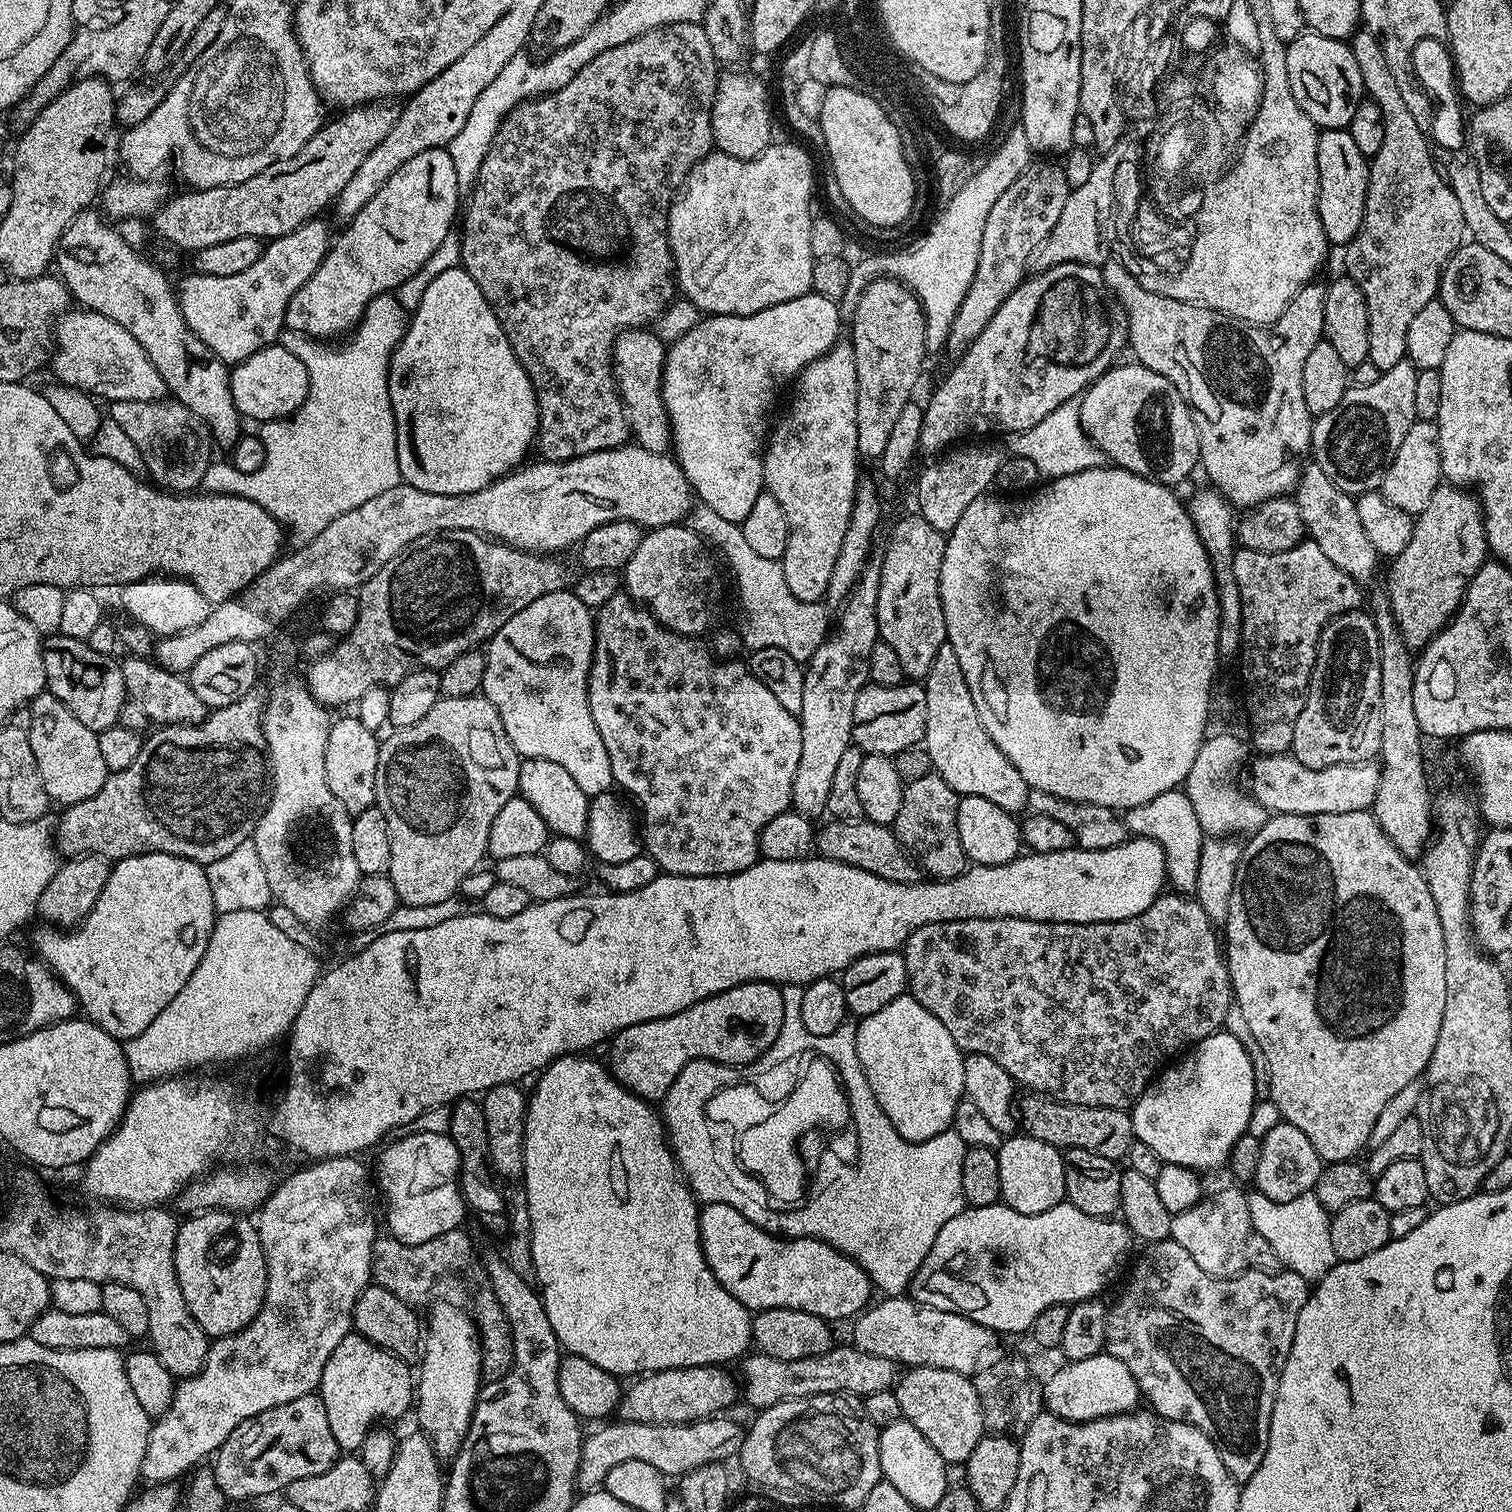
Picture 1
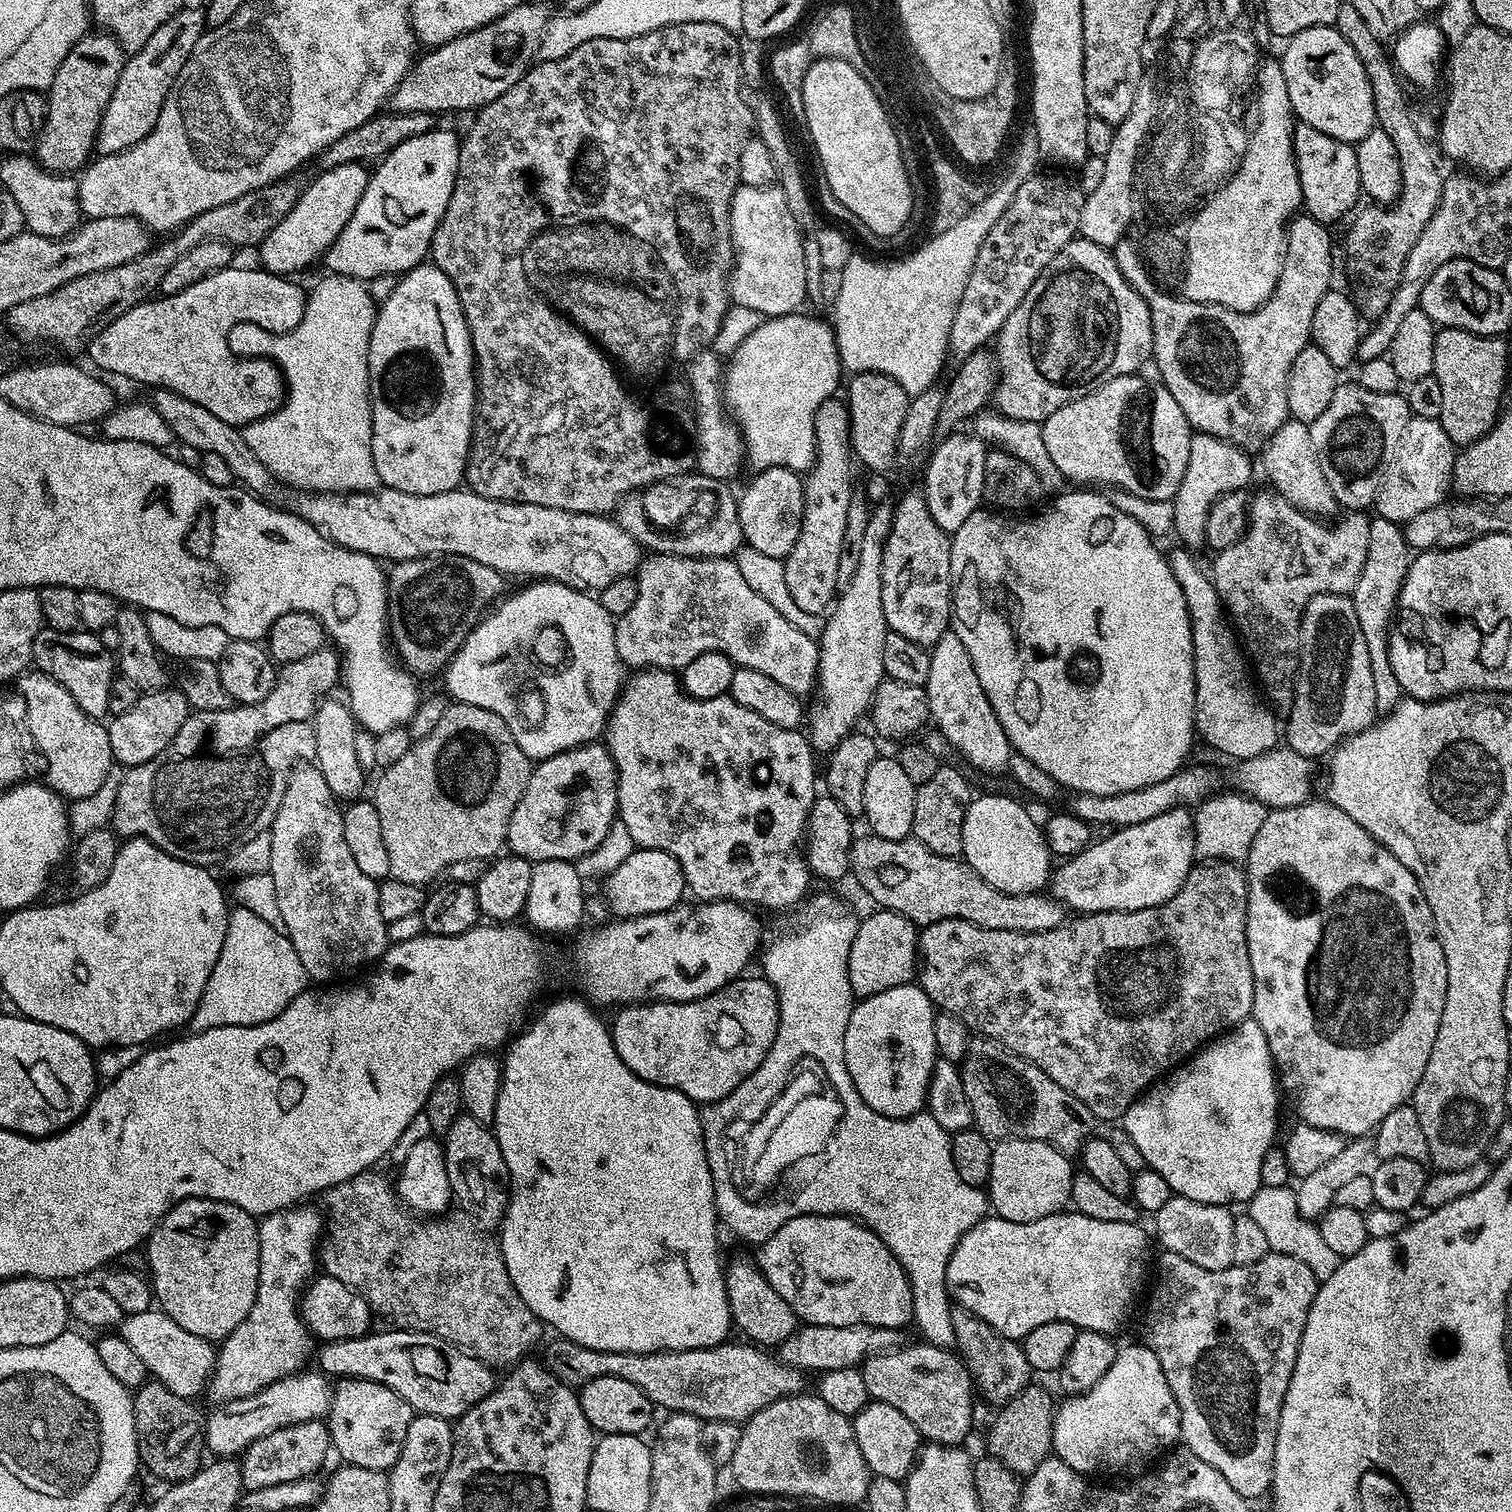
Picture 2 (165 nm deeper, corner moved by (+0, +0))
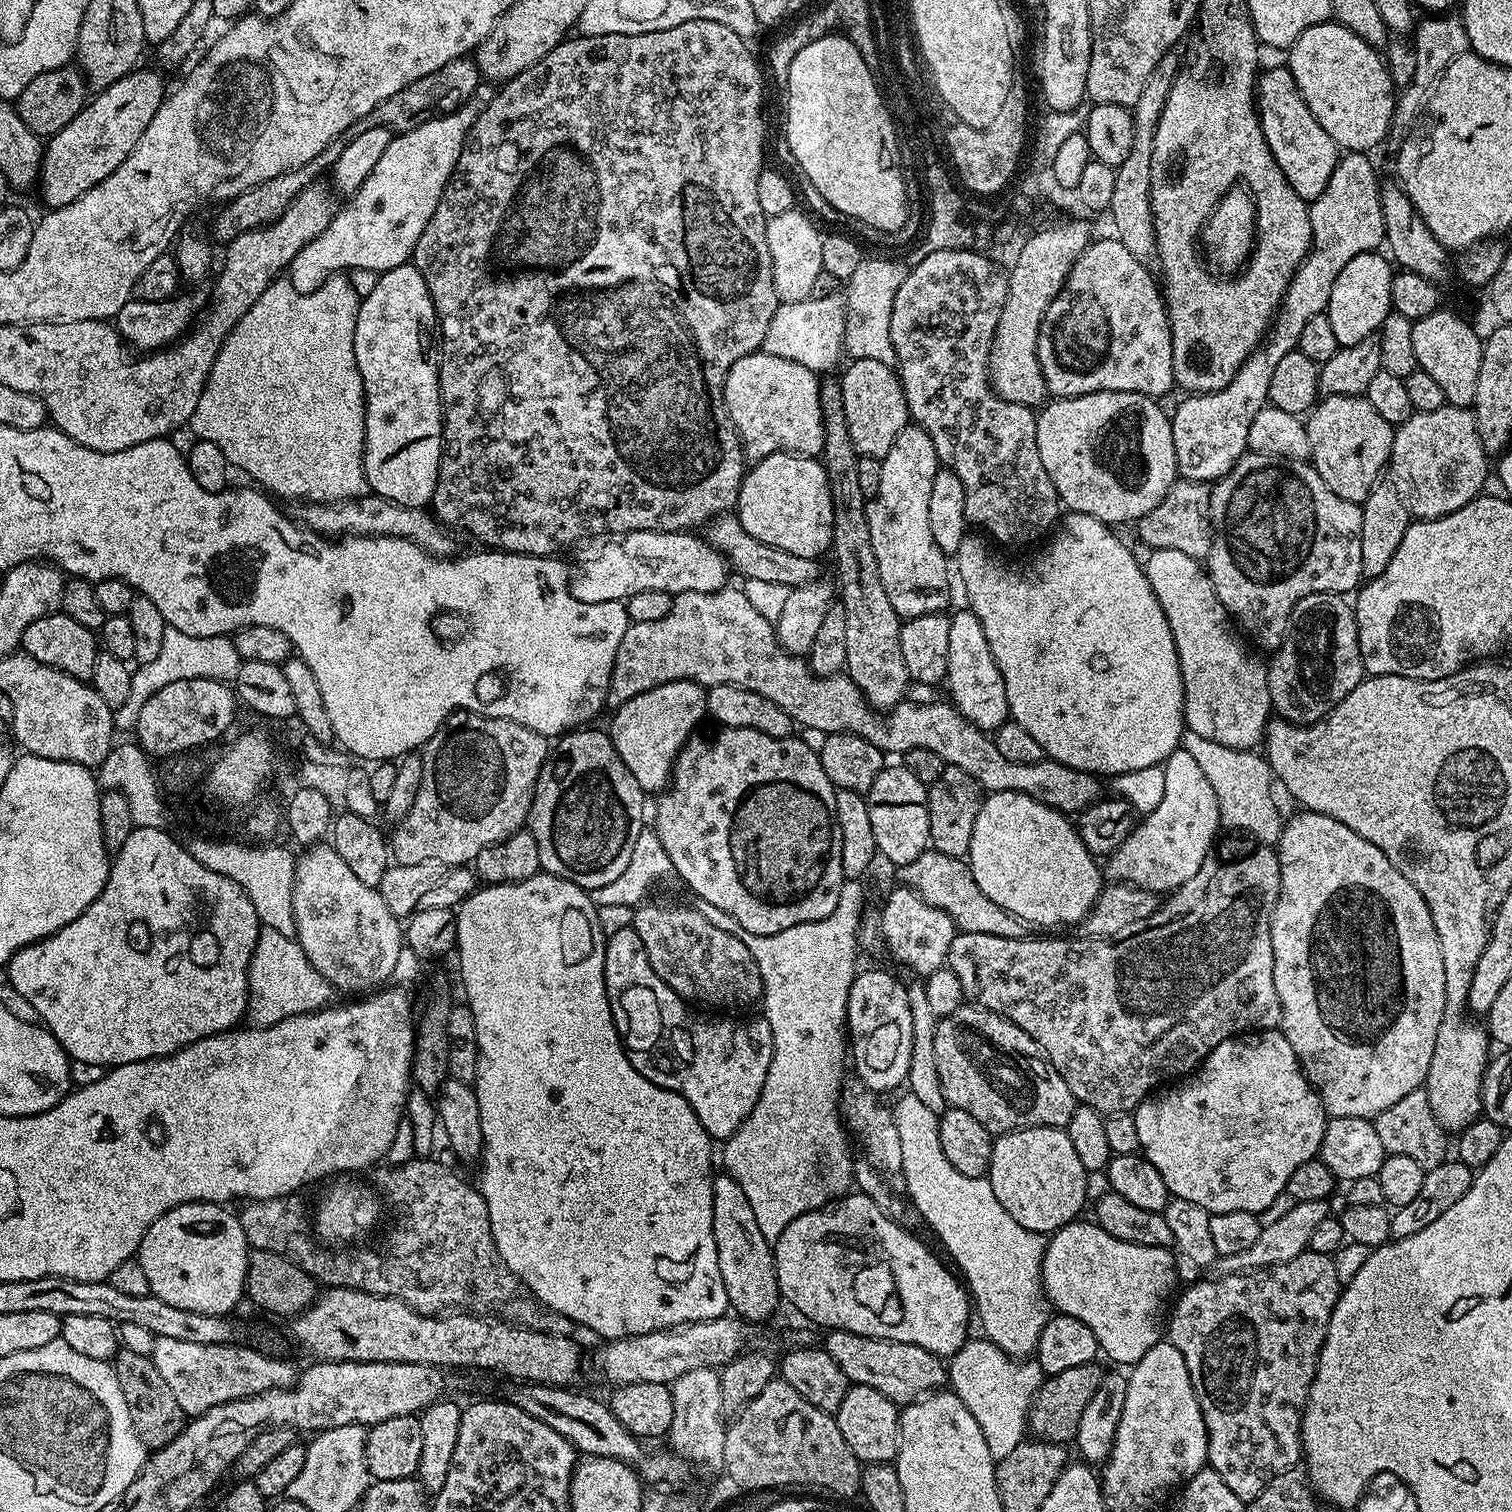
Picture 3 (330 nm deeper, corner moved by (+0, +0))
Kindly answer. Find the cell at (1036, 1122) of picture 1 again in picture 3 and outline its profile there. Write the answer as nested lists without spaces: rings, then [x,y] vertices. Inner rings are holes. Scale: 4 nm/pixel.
[[[965,1002],[958,1010],[937,1019],[934,1055],[938,1062],[938,1079],[942,1082],[945,1105],[966,1110],[966,1114],[978,1118],[978,1122],[982,1122],[993,1137],[1003,1136],[1005,1132],[1017,1132],[1020,1128],[1067,1129],[1070,1114],[1074,1114],[1078,1107],[1070,1086],[1066,1086],[1062,1074],[1054,1070],[1040,1044],[1005,1016],[982,1008],[975,1002]]]

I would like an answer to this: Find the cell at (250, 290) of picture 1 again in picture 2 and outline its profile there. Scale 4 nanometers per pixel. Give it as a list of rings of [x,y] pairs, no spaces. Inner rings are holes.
[[[363,163],[325,167],[324,173],[301,191],[294,210],[290,210],[258,246],[259,263],[265,272],[288,278],[293,275],[291,272],[310,267],[319,256],[321,259],[327,253],[338,234],[342,234],[346,222],[350,222],[350,214],[354,214],[358,202],[362,202],[362,194],[366,194],[370,172],[364,168],[367,167]]]

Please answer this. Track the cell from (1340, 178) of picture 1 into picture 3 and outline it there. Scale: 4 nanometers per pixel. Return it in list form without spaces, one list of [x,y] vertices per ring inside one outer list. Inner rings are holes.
[[[1286,66],[1272,68],[1269,72],[1261,71],[1256,82],[1254,103],[1264,137],[1278,166],[1282,166],[1282,174],[1286,174],[1290,186],[1294,186],[1302,199],[1309,202],[1318,199],[1334,174],[1338,149],[1330,134],[1326,134],[1318,124],[1318,118],[1310,112],[1310,106],[1300,97],[1292,71]]]

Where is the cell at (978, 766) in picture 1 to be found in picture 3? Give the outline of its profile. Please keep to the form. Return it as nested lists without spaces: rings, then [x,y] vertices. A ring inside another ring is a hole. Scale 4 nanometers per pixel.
[[[971,610],[951,613],[950,619],[950,654],[948,655],[948,675],[946,685],[951,703],[974,726],[978,726],[989,734],[1003,726],[1009,719],[1008,698],[1002,674],[998,670],[998,662],[994,662],[994,654],[990,650],[990,642],[982,630],[982,622]]]

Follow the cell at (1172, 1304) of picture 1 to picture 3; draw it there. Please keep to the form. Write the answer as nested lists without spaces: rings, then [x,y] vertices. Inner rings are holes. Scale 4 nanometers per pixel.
[[[1311,1250],[1298,1254],[1285,1264],[1275,1264],[1269,1268],[1257,1268],[1247,1272],[1229,1272],[1217,1275],[1217,1280],[1200,1280],[1192,1284],[1184,1293],[1175,1297],[1166,1320],[1166,1338],[1174,1346],[1178,1346],[1178,1354],[1186,1358],[1186,1370],[1190,1374],[1190,1382],[1194,1386],[1194,1394],[1198,1398],[1198,1406],[1202,1410],[1202,1418],[1208,1431],[1208,1464],[1234,1494],[1245,1502],[1258,1498],[1262,1490],[1278,1474],[1288,1468],[1295,1468],[1302,1460],[1300,1442],[1300,1420],[1304,1416],[1304,1407],[1310,1394],[1310,1386],[1314,1382],[1314,1374],[1320,1357],[1320,1347],[1326,1338],[1326,1330],[1330,1322],[1330,1314],[1338,1302],[1342,1285],[1338,1278],[1338,1270],[1334,1270],[1332,1256]]]

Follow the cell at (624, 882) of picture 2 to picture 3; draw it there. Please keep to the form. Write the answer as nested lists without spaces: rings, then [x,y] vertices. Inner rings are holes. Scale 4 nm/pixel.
[[[631,927],[619,930],[616,934],[610,934],[606,937],[604,946],[604,981],[606,982],[606,994],[610,1002],[612,1017],[620,1035],[620,1043],[624,1045],[624,1052],[630,1058],[634,1070],[638,1070],[638,1074],[642,1074],[650,1082],[654,1082],[658,1086],[686,1098],[686,1102],[690,1102],[690,1110],[694,1110],[694,1114],[698,1114],[698,1122],[702,1122],[706,1134],[711,1136],[713,1141],[723,1142],[729,1140],[733,1133],[738,1130],[738,1126],[750,1114],[750,1110],[754,1110],[754,1106],[762,1094],[762,1086],[766,1082],[766,1074],[770,1070],[770,1058],[772,1057],[770,1022],[763,1018],[757,1018],[757,1020],[715,1020],[712,1016],[703,1016],[700,1012],[691,1012],[688,1009],[691,1007],[686,1001],[673,988],[666,986],[666,982],[662,982],[662,978],[658,978],[658,974],[654,974],[654,966],[650,966],[650,958],[646,958],[646,946],[642,946],[642,938],[638,938],[638,934]]]

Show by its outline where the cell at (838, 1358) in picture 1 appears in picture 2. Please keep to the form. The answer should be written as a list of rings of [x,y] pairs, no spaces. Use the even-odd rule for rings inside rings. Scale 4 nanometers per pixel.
[[[556,1338],[556,1341],[548,1348],[548,1357],[546,1357],[546,1363],[548,1369],[552,1371],[559,1378],[562,1383],[570,1384],[573,1386],[583,1386],[589,1384],[594,1378],[622,1378],[626,1382],[632,1383],[633,1386],[638,1386],[638,1390],[642,1390],[642,1394],[646,1394],[646,1398],[650,1398],[650,1402],[657,1409],[668,1408],[669,1413],[674,1412],[688,1412],[692,1416],[700,1417],[701,1421],[705,1420],[735,1420],[737,1422],[743,1422],[750,1419],[754,1414],[758,1414],[758,1410],[762,1410],[766,1406],[770,1406],[770,1402],[778,1402],[783,1396],[795,1396],[803,1393],[805,1373],[799,1368],[785,1364],[783,1360],[772,1356],[771,1351],[765,1350],[763,1347],[757,1346],[751,1342],[743,1342],[744,1344],[732,1344],[733,1342],[725,1342],[716,1345],[715,1348],[695,1348],[694,1350],[682,1350],[681,1352],[603,1352],[602,1350],[590,1350],[586,1346],[581,1344],[575,1344],[573,1340],[566,1340],[563,1338]]]

